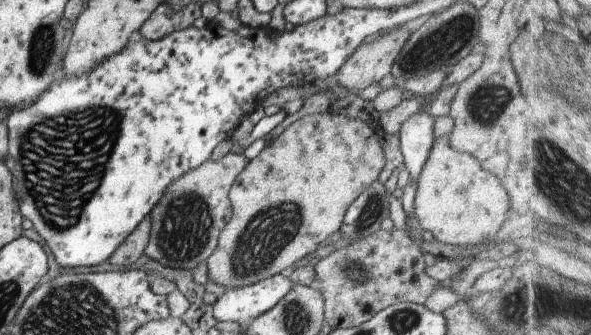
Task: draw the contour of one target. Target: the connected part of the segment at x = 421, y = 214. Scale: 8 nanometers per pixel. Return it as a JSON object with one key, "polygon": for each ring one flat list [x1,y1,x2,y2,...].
{"polygon":[[449,134,433,139,424,164,420,169,412,204,413,214,421,230,428,230,433,238,451,246,482,244,494,236,509,212,509,196,494,175,468,153,455,151,449,145]]}

